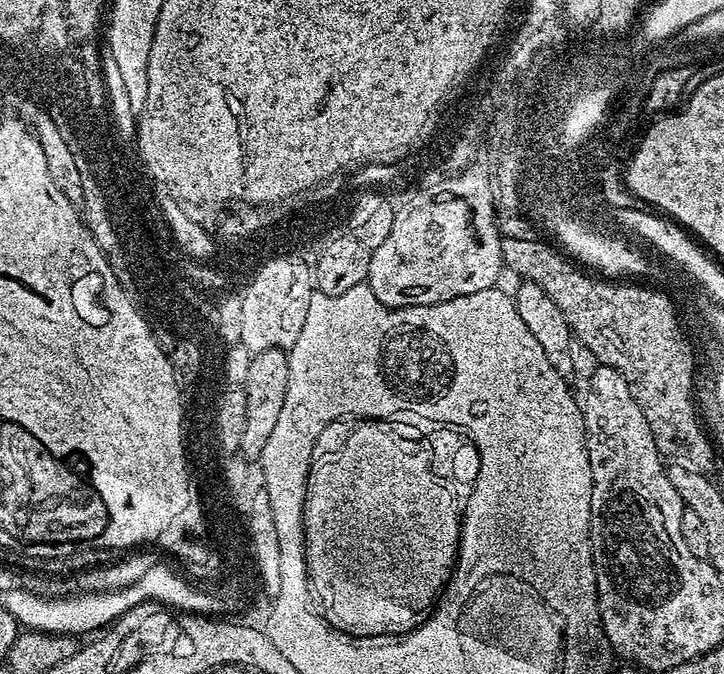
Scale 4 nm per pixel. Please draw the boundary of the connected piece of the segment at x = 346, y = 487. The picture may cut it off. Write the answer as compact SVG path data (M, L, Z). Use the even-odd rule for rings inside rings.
M364 420L357 424L360 425L345 438L344 445L337 452L330 453L325 460L313 463L308 474L308 494L304 499L304 557L308 563L310 587L314 595L323 598L324 604L328 604L328 623L346 634L349 631L381 633L409 628L430 610L428 600L432 600L432 592L440 588L440 580L448 582L449 578L444 572L451 576L454 571L448 564L455 564L456 561L452 548L455 548L456 519L460 516L462 508L461 505L456 505L451 490L444 485L447 483L432 472L429 457L424 454L419 456L412 449L411 442L403 440L391 428L391 423L383 420Z

